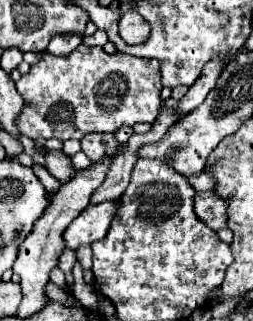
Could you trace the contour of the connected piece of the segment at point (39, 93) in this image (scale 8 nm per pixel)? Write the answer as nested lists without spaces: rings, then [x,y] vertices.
[[[80,44],[68,56],[40,52],[40,60],[24,74],[16,90],[26,100],[18,128],[32,140],[82,140],[90,132],[116,132],[136,122],[154,122],[162,106],[160,62],[130,54],[108,54],[102,46]]]

